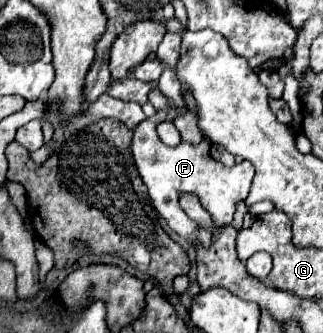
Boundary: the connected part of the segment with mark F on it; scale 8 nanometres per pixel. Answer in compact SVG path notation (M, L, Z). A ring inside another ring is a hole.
M156 112L152 118L146 118L144 122L140 122L134 128L134 138L132 138L134 162L138 166L138 172L140 172L142 180L144 180L144 184L148 186L154 208L168 222L168 226L174 232L178 232L184 240L188 240L190 244L192 242L202 242L204 246L208 246L210 244L210 232L200 230L198 226L194 226L194 222L180 208L178 196L182 192L196 194L200 198L200 204L214 218L216 226L224 226L224 224L232 222L236 202L244 200L248 196L256 170L254 170L252 162L244 162L240 166L226 168L218 160L212 160L210 158L210 144L212 142L208 138L204 138L204 142L200 142L198 146L182 142L176 148L170 148L170 146L162 144L158 134L156 134L156 124L164 122L164 120L170 120L170 118L174 118L172 112L168 112L168 114L166 112Z

